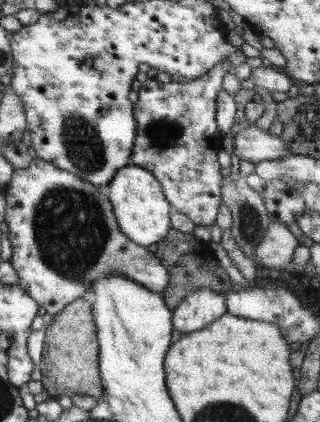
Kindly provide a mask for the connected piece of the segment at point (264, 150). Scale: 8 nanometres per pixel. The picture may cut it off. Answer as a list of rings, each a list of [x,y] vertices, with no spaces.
[[[251,125],[233,136],[233,155],[241,161],[257,163],[291,155],[279,137],[269,135]]]

